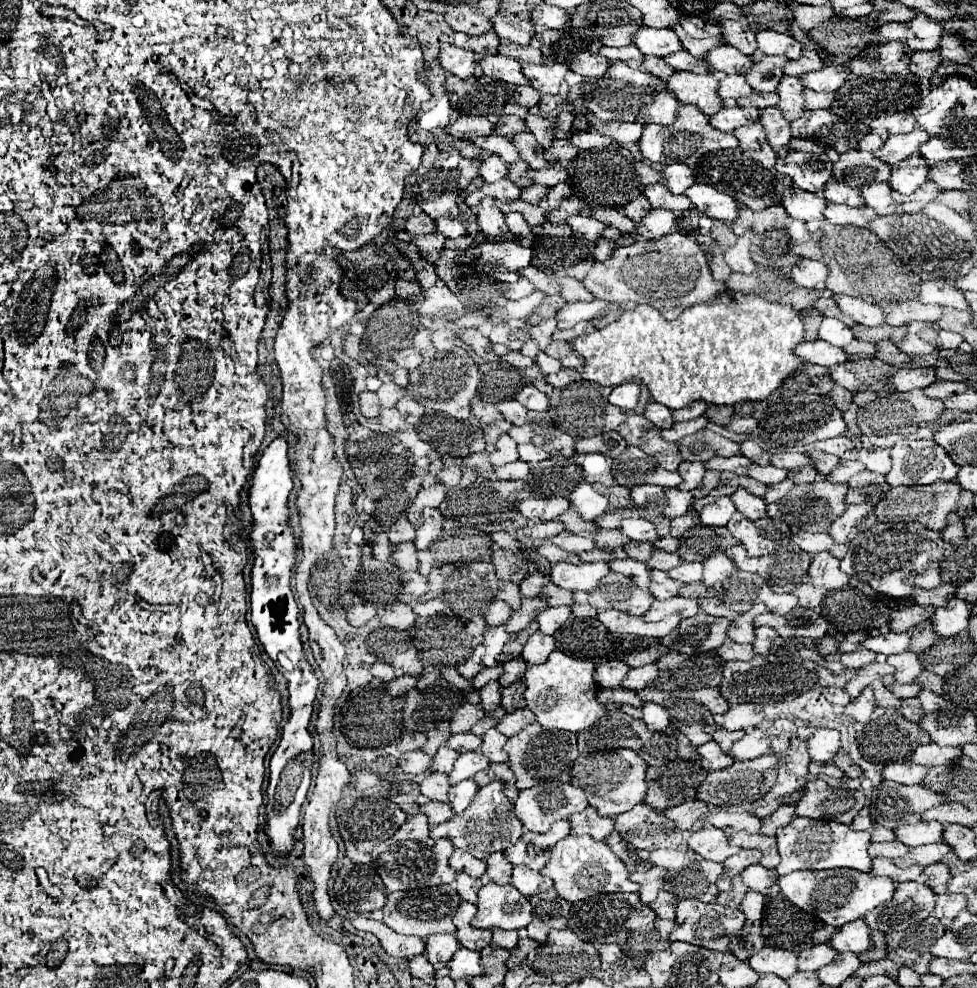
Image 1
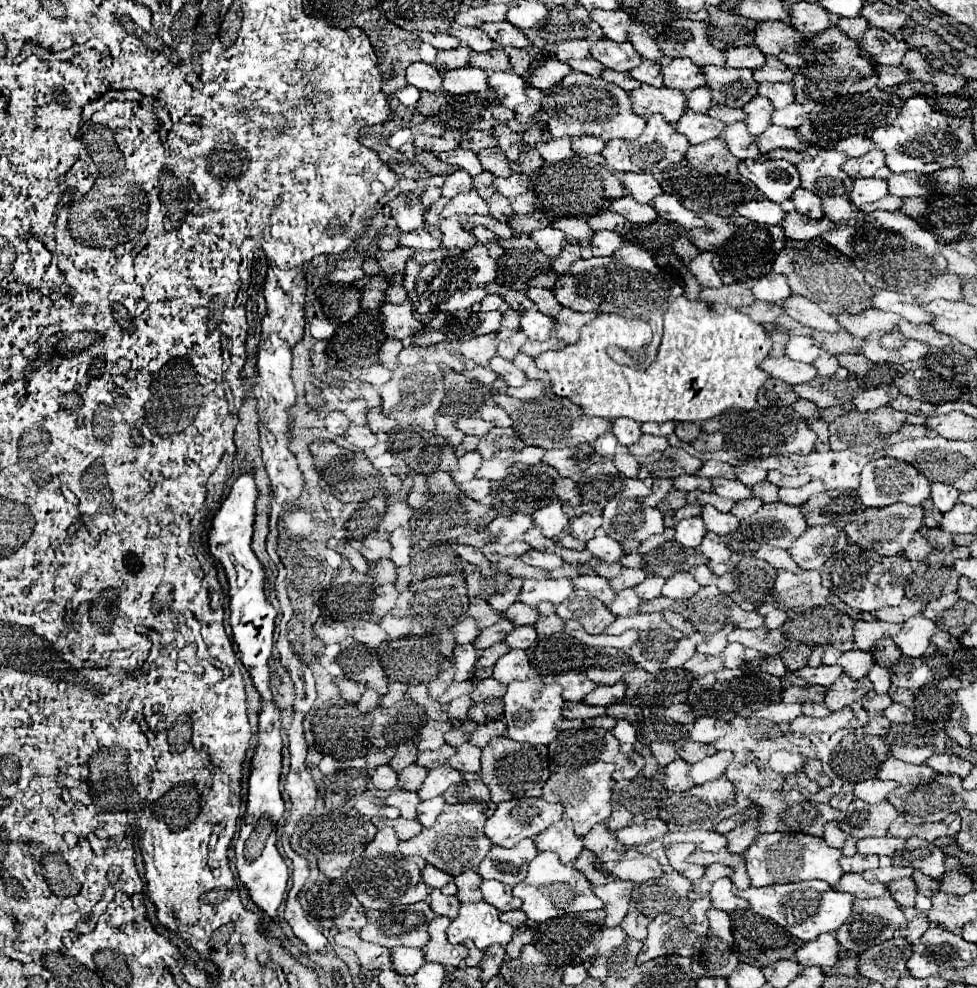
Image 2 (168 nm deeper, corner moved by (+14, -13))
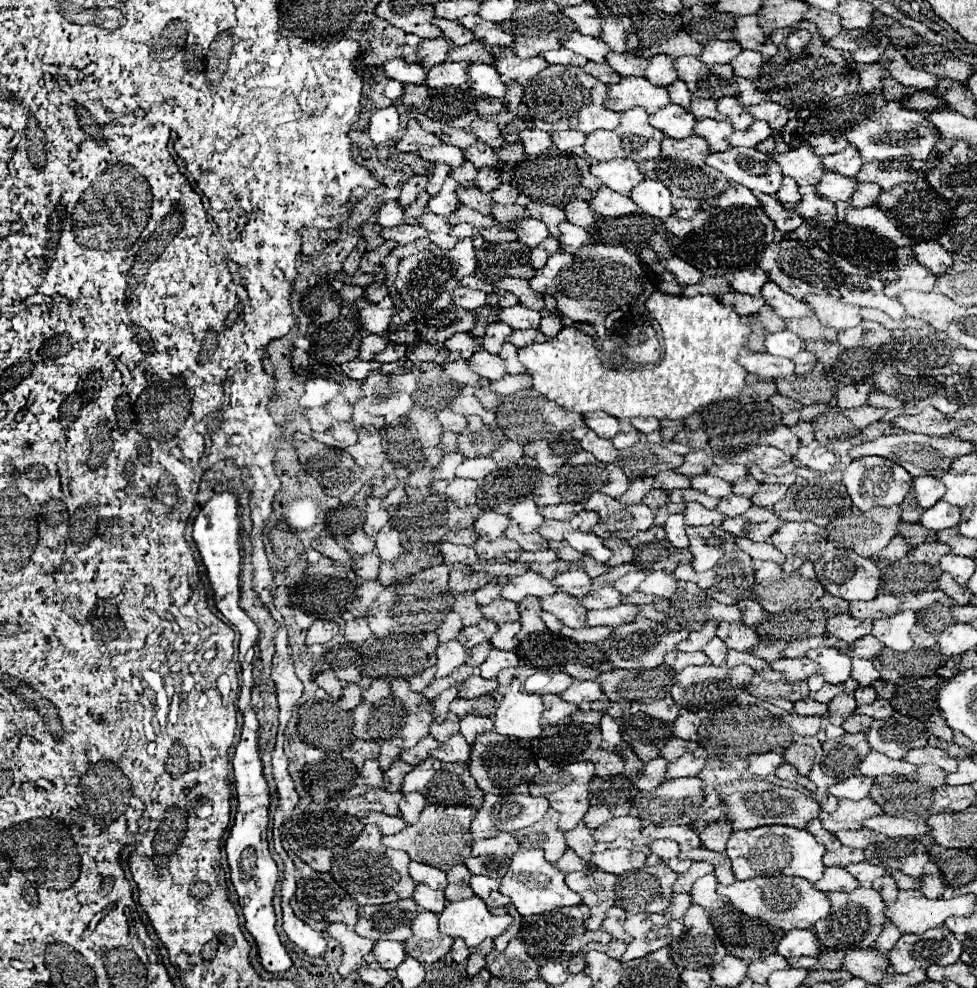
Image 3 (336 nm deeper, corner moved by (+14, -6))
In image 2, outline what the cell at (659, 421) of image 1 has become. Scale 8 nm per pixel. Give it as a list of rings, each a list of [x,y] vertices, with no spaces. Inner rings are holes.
[[[616,418],[612,432],[616,434],[616,438],[618,438],[620,444],[632,446],[632,444],[638,442],[640,436],[642,436],[640,426],[642,426],[642,424],[636,422],[636,420],[630,420],[630,418]]]

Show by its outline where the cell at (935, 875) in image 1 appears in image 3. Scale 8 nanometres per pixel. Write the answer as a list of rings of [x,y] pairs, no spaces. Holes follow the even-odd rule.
[[[884,875],[884,877],[876,879],[876,881],[872,883],[872,887],[882,895],[882,899],[884,899],[884,903],[886,903],[886,905],[890,905],[890,903],[894,903],[894,901],[896,901],[898,887],[896,887],[896,883],[894,883],[894,879],[892,879],[890,875]]]

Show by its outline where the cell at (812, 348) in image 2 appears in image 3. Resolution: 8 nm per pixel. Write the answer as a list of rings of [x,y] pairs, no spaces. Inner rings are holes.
[[[778,331],[766,337],[764,347],[770,355],[778,357],[794,357],[798,351],[802,351],[802,339],[790,331]]]

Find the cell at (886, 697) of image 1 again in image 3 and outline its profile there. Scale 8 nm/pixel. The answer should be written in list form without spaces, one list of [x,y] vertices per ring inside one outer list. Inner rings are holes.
[[[840,693],[836,695],[830,703],[828,703],[828,717],[830,717],[830,723],[832,725],[840,725],[842,719],[850,717],[856,709],[856,701],[852,695],[848,693]]]

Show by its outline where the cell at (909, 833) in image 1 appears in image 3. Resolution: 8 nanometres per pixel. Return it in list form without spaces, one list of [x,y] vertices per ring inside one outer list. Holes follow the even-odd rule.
[[[856,829],[856,831],[834,831],[834,837],[848,847],[858,847],[864,849],[868,845],[872,845],[878,839],[878,833],[868,831],[868,829]]]

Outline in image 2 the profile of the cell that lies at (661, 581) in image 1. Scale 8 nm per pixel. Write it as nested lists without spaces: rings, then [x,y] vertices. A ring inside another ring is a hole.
[[[626,588],[622,592],[618,592],[616,600],[610,604],[612,612],[618,612],[618,616],[630,616],[640,612],[640,606],[644,604],[644,600],[636,594],[634,588]]]

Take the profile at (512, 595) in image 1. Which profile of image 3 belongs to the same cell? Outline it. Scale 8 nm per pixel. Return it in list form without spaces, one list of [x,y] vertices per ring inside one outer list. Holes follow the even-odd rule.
[[[472,591],[458,595],[456,601],[454,601],[454,605],[452,605],[452,609],[460,615],[464,627],[466,627],[466,625],[476,625],[476,623],[480,623],[480,619],[482,619],[482,613],[480,613],[480,609],[478,609],[478,603],[476,603]]]

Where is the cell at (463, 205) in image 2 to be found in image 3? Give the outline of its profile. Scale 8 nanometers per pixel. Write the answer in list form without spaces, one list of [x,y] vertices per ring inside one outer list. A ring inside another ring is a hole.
[[[450,177],[446,179],[442,191],[430,199],[428,209],[442,217],[448,217],[456,209],[456,181],[454,179]]]

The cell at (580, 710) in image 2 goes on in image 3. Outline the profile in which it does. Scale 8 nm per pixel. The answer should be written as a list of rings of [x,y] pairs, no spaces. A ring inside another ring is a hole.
[[[542,695],[542,701],[544,701],[544,713],[542,717],[554,725],[556,721],[568,717],[570,713],[574,713],[578,707],[576,705],[570,705],[570,703],[564,703],[558,695]]]

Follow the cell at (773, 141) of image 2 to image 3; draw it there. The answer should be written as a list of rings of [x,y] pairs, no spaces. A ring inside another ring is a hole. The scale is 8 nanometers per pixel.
[[[754,121],[752,127],[748,127],[746,131],[734,131],[728,143],[732,147],[740,147],[740,145],[744,145],[744,147],[756,147],[760,141],[766,139],[766,131],[770,131],[768,123]]]

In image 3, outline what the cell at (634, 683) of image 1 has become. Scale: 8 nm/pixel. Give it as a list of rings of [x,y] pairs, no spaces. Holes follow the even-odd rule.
[[[574,681],[568,691],[562,691],[560,697],[568,703],[576,703],[576,705],[582,705],[582,703],[588,703],[588,701],[598,701],[598,699],[604,699],[604,693],[600,691],[600,683],[598,681]]]

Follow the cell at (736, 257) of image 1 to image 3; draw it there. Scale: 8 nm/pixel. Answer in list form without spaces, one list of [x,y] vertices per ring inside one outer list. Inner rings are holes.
[[[672,257],[666,261],[666,271],[670,271],[674,275],[674,279],[680,285],[690,285],[690,283],[698,283],[702,279],[702,273],[696,271],[696,267],[692,267],[690,263],[680,261],[678,257]]]

